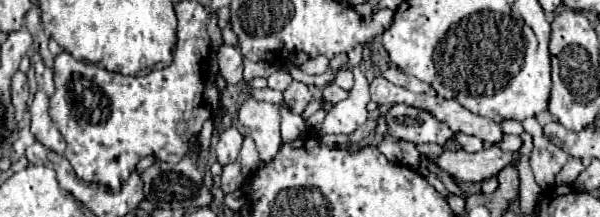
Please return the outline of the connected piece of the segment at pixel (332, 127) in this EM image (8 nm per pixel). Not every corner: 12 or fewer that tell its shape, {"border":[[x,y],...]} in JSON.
{"border":[[353,68],[349,98],[335,104],[323,134],[351,134],[367,120],[369,84]]}

